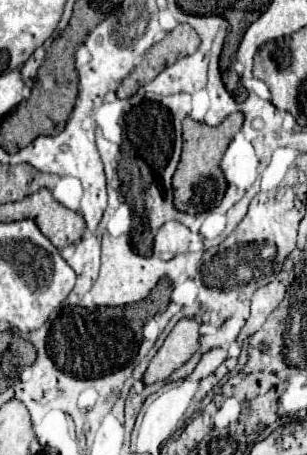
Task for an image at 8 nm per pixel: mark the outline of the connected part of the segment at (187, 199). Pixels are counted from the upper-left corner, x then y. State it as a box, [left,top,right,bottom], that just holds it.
[173,113,243,213]

